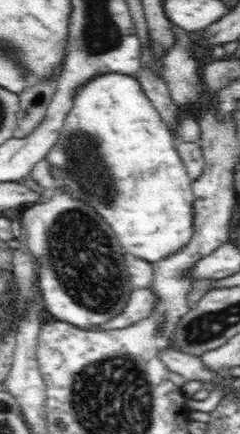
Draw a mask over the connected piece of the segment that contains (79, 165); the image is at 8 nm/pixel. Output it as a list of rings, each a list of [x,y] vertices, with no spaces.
[[[103,73],[95,75],[74,100],[74,109],[67,114],[59,139],[51,146],[46,159],[51,170],[57,170],[57,187],[64,187],[71,196],[95,208],[115,233],[124,253],[133,254],[149,263],[156,263],[189,245],[194,237],[192,183],[184,162],[175,149],[173,133],[161,120],[136,75]]]

